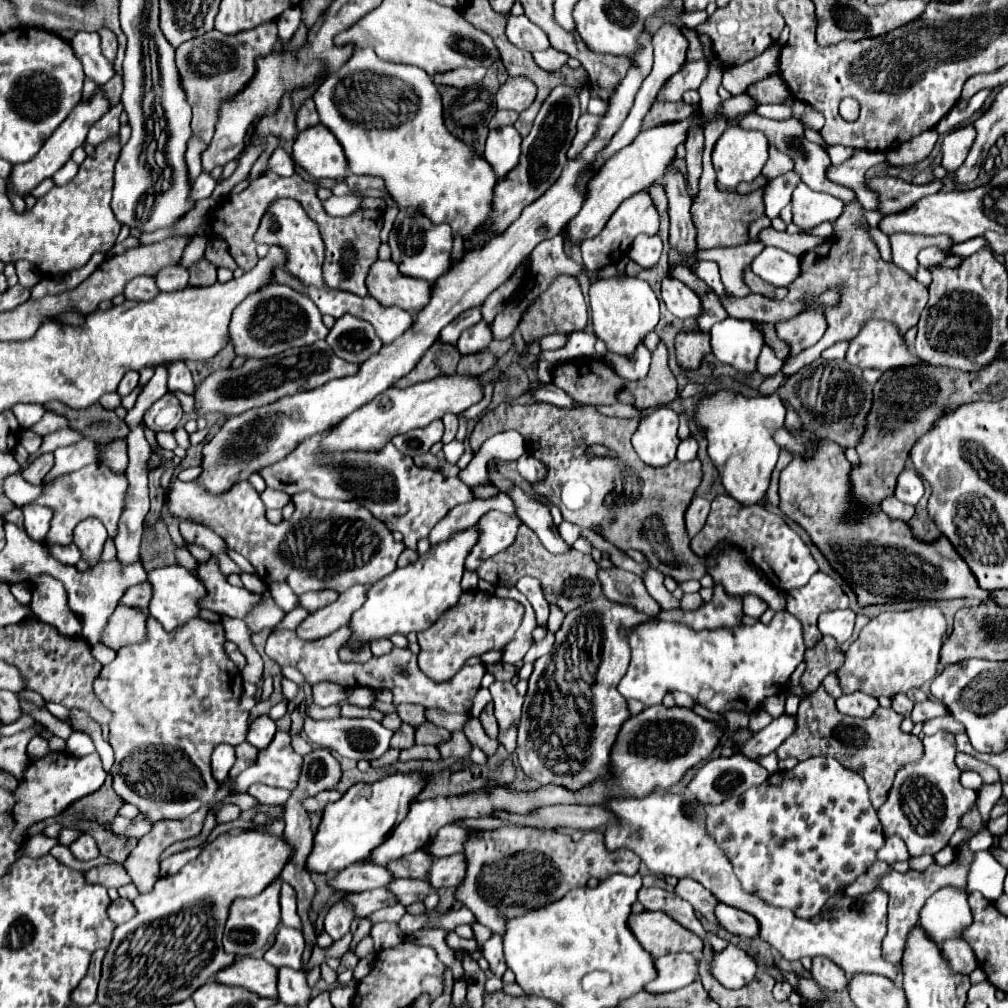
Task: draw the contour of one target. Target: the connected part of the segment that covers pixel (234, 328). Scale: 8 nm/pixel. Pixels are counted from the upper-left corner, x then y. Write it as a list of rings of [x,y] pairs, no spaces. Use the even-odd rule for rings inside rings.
[[[268,281],[256,293],[250,293],[232,313],[228,327],[234,353],[246,359],[266,359],[278,355],[290,347],[312,345],[326,339],[328,327],[322,323],[322,313],[316,309],[306,293],[300,293],[288,285]]]

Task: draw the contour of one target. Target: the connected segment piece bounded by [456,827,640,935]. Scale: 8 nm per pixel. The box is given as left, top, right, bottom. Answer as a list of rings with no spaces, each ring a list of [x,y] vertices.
[[[502,827],[470,837],[464,855],[468,859],[468,871],[456,891],[456,899],[476,915],[478,923],[500,935],[508,919],[558,901],[570,889],[584,887],[590,877],[602,881],[616,873],[636,875],[640,865],[640,857],[628,849],[606,851],[600,831],[588,831],[580,841],[572,841],[570,835],[558,831]]]

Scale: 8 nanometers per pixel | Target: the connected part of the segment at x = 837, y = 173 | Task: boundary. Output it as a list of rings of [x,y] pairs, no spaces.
[[[856,151],[850,159],[840,165],[828,165],[828,179],[842,183],[856,191],[862,207],[876,209],[876,193],[864,189],[864,173],[876,165],[886,161],[886,153],[877,151]]]

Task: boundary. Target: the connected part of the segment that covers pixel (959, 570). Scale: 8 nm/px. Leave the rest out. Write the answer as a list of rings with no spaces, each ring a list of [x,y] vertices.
[[[820,439],[820,449],[816,449],[816,453],[808,457],[808,461],[796,461],[794,457],[780,473],[780,509],[792,521],[796,521],[800,527],[808,531],[808,535],[818,545],[818,549],[824,553],[824,557],[832,563],[832,567],[840,571],[844,579],[850,581],[854,593],[858,595],[860,605],[898,603],[898,601],[912,601],[912,599],[922,599],[922,601],[960,599],[960,597],[978,597],[982,601],[990,599],[990,593],[978,587],[970,567],[956,553],[956,549],[950,545],[946,537],[940,537],[932,545],[920,543],[912,537],[910,527],[904,521],[890,521],[882,511],[862,513],[856,525],[848,525],[846,523],[846,515],[850,513],[848,473],[850,473],[850,463],[844,457],[844,449],[830,439]]]

